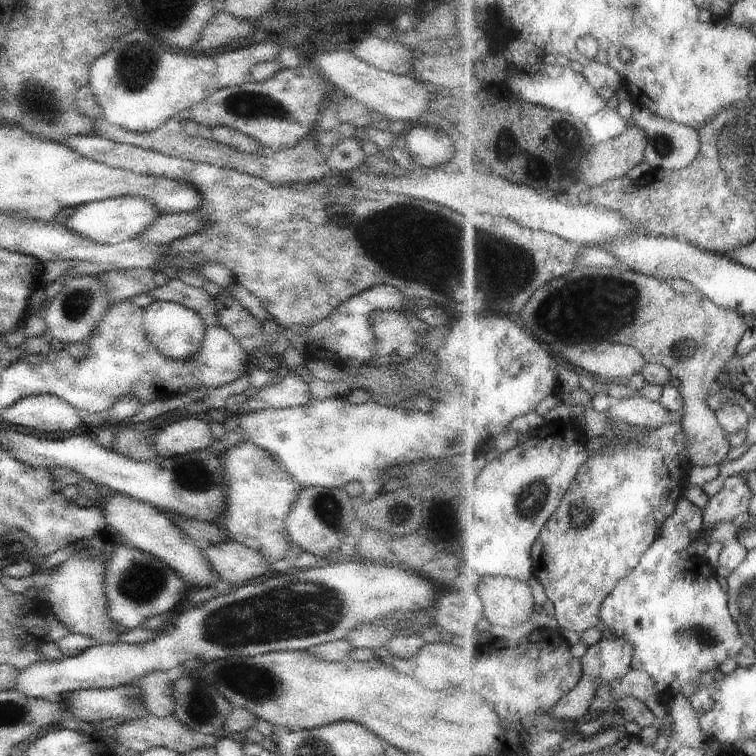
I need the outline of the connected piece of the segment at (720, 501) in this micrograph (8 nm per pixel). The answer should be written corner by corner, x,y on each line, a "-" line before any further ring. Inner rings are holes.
743,474
728,477
723,489
710,498
705,509
705,530
712,531
724,521
736,520
749,512
754,496
748,479

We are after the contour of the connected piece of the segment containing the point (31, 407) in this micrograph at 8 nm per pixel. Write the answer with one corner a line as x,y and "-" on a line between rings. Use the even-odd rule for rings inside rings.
51,394
22,398
2,412
2,420
42,432
72,432
82,424
75,406

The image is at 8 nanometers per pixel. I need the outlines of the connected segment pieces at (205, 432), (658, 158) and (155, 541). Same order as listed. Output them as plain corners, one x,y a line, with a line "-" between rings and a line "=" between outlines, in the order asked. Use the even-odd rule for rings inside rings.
187,417
166,426
152,439
160,457
175,457
210,448
212,430
206,420
=
636,107
632,120
633,126
641,126
649,134
649,147
645,156
654,168
668,169
671,171
682,170
692,164
701,154
701,129
690,125
672,122
654,114
649,108
=
118,492
115,495
103,497
100,506
102,510
106,510
105,521
112,529
123,534
127,544
165,562
189,583
190,588
216,588
220,595
234,590
231,583
215,573
205,552
196,546
196,541
170,521
166,513
141,500

